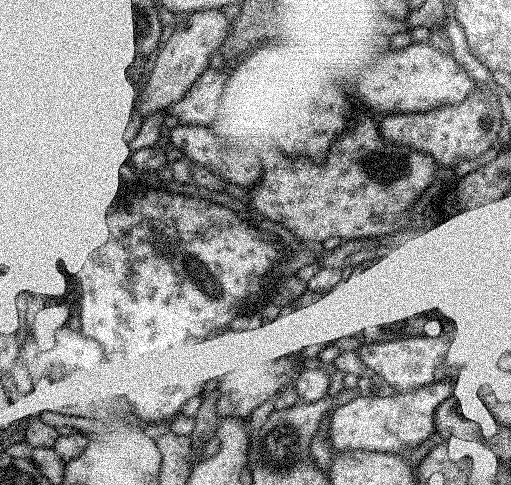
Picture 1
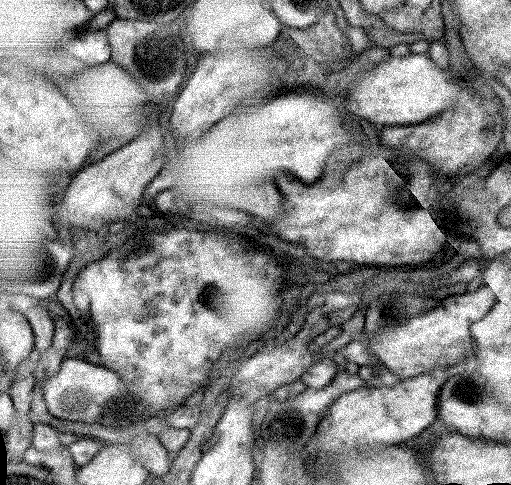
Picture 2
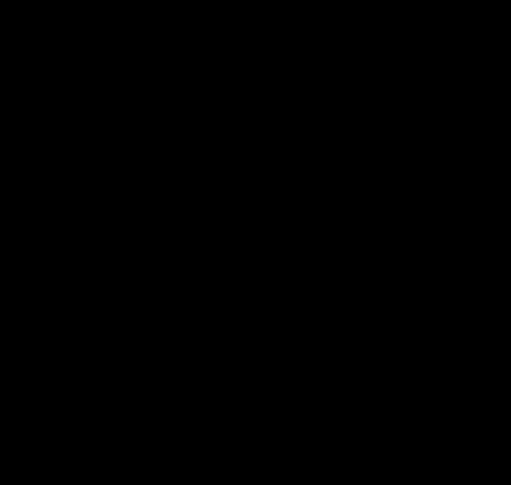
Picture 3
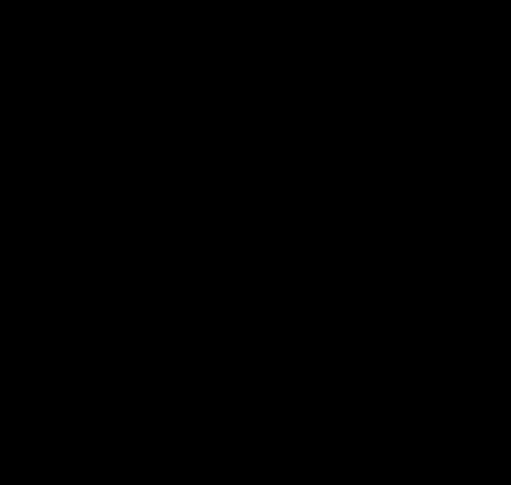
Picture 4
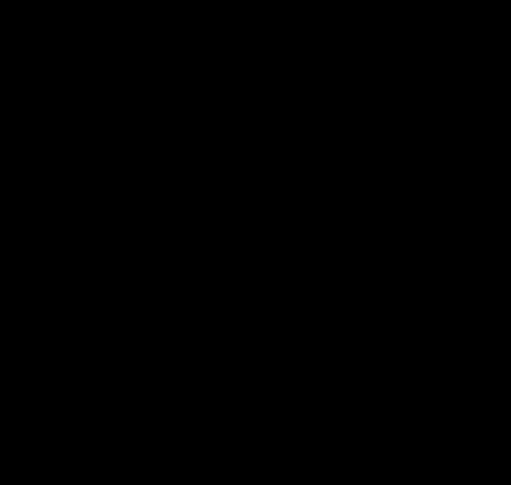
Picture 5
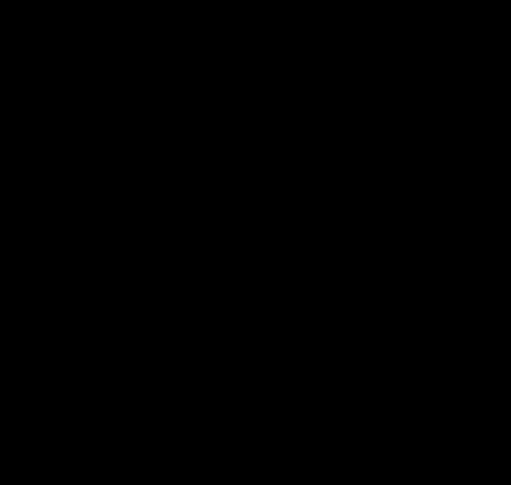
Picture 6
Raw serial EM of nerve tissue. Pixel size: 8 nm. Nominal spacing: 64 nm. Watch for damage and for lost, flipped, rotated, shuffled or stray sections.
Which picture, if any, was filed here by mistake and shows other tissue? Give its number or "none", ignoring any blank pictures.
none

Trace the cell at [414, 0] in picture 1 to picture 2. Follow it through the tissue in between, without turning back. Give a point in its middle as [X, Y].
[421, 0]

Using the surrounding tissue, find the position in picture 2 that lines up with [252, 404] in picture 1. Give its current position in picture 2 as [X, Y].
[255, 396]

